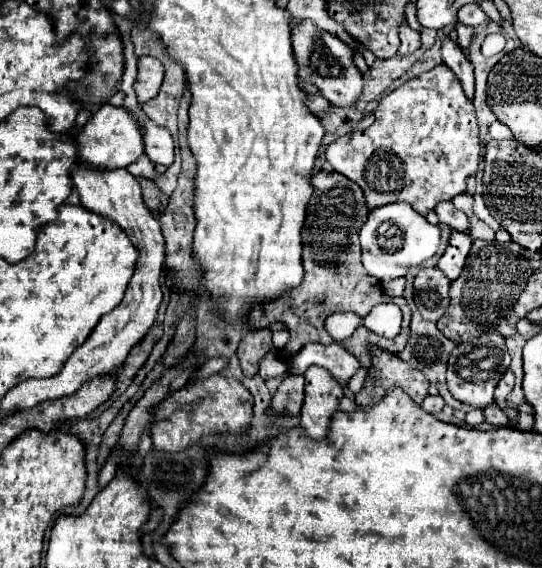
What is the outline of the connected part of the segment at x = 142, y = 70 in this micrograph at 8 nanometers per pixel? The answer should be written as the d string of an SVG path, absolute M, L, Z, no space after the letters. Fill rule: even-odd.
M153 56L139 58L139 74L135 80L135 92L139 102L147 102L157 96L163 82L163 64Z

